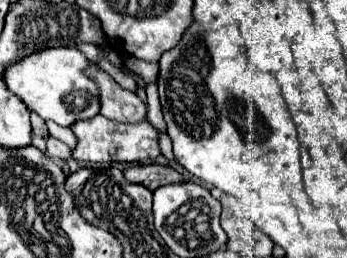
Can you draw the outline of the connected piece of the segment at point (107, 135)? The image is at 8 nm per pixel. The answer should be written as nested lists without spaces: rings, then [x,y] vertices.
[[[97,115],[93,119],[77,121],[71,129],[79,139],[77,149],[73,151],[73,159],[77,159],[77,161],[143,163],[143,161],[149,161],[149,159],[157,159],[161,155],[157,131],[153,129],[153,125],[149,125],[149,121],[141,121],[137,125],[125,125],[125,123],[119,123],[119,121],[109,121],[103,115]]]

